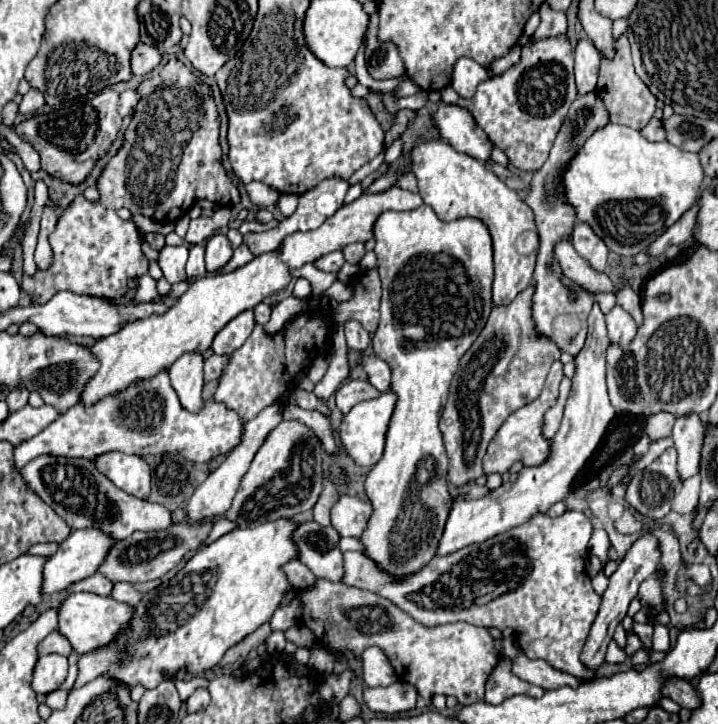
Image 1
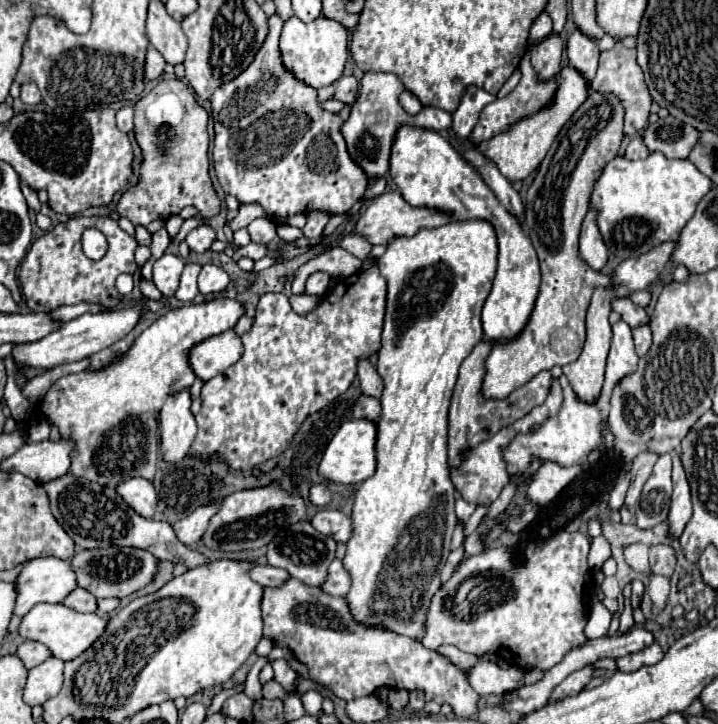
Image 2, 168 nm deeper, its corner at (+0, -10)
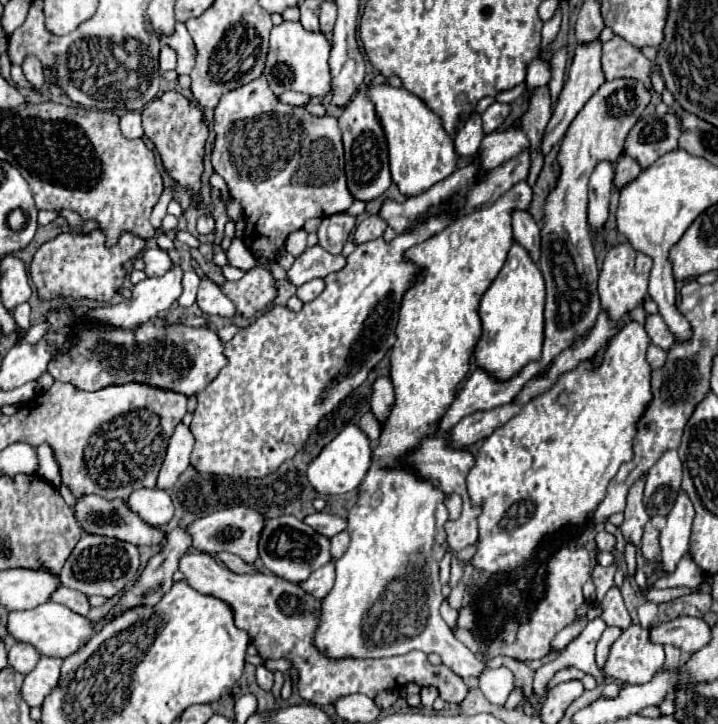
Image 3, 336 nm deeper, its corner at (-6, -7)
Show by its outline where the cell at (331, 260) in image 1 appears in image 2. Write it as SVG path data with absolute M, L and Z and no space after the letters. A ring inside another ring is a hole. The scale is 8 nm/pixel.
M315 272L315 274L311 274L311 278L307 280L305 294L311 294L311 296L323 296L323 294L327 292L329 284L331 284L331 276L329 276L329 274Z

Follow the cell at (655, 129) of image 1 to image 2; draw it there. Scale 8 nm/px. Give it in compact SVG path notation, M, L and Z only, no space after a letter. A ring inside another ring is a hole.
M633 136L625 148L625 158L627 160L639 160L639 158L647 158L647 156L649 156L649 150L643 146L641 136Z

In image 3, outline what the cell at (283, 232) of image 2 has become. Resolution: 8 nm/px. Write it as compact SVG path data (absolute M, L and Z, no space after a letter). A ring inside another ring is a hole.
M305 229L293 231L293 233L287 237L287 241L285 241L285 249L287 249L289 253L293 253L295 257L299 257L299 255L307 249L307 231L305 231Z

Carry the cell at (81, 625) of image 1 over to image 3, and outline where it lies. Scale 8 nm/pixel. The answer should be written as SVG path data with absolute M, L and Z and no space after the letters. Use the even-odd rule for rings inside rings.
M47 601L47 603L43 603L35 609L11 611L9 621L7 621L7 629L9 629L9 635L13 635L17 641L31 643L33 647L37 647L37 651L41 655L65 659L65 657L77 653L81 647L85 647L85 643L95 633L95 623L89 621L87 617L83 617L83 615L69 611L65 605Z

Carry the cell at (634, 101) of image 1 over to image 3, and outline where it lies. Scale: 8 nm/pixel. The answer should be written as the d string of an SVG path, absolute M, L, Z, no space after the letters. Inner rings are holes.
M613 37L609 43L603 43L603 75L605 81L613 79L637 79L651 89L653 63L631 43L621 37Z

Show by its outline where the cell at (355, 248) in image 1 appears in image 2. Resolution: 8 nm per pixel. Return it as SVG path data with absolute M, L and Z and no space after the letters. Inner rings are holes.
M349 232L349 234L345 234L343 240L339 242L339 246L345 248L347 252L351 252L353 256L361 258L361 260L365 260L365 258L369 256L371 248L373 248L373 244L371 244L365 236L361 236L361 234L357 234L357 232Z

